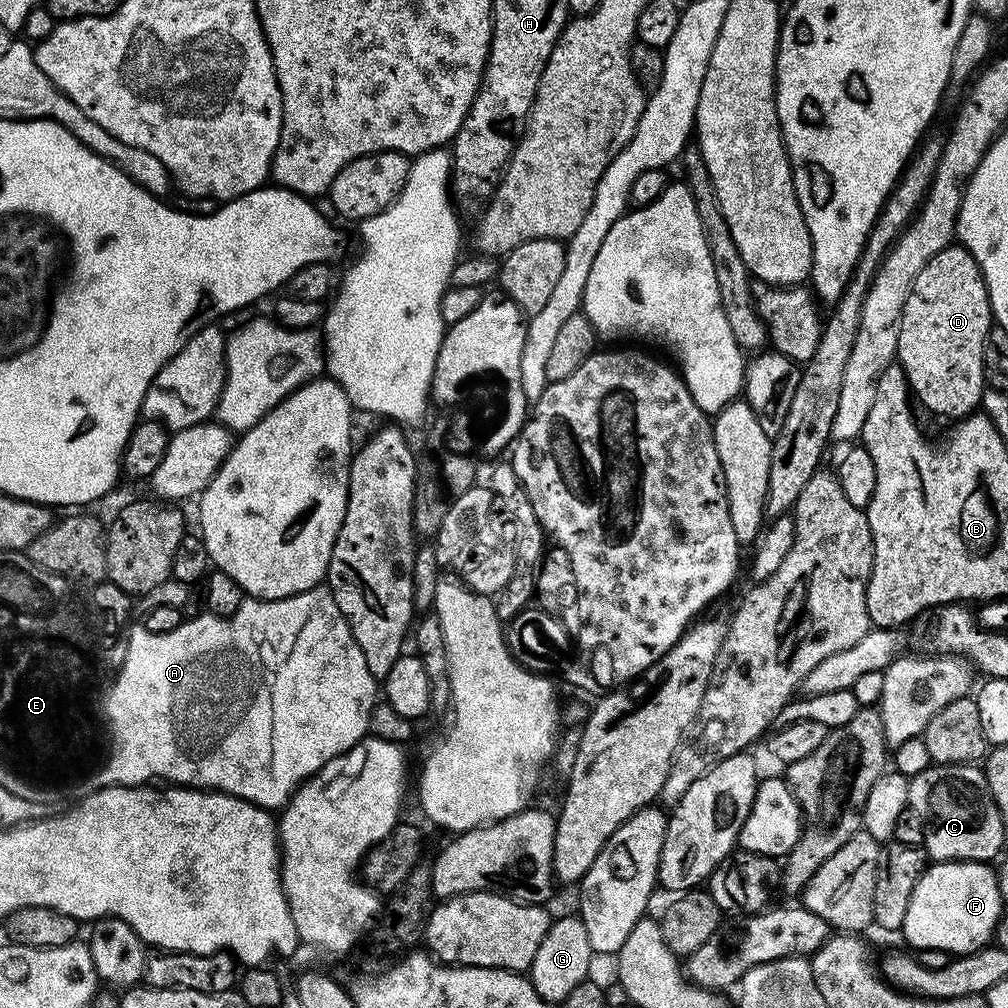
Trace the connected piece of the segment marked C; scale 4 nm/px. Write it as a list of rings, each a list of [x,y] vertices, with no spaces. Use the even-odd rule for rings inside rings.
[[[975,763],[938,764],[922,770],[922,774],[908,781],[908,802],[911,808],[918,810],[918,814],[922,814],[926,825],[922,847],[933,861],[992,862],[1001,855],[1006,826],[992,797],[983,767]]]

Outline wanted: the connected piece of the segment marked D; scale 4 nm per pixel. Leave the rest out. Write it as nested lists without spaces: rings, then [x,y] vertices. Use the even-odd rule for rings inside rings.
[[[949,246],[934,254],[914,278],[898,330],[898,363],[908,375],[915,399],[940,416],[973,415],[980,408],[986,387],[984,343],[993,326],[992,307],[979,262],[962,246]]]

